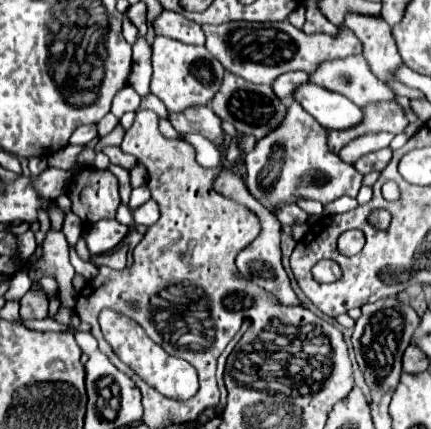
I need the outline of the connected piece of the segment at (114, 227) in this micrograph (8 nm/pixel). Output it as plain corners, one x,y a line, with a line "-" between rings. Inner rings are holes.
105,218
105,220
95,222
93,226
87,226
83,234
87,240
89,252
93,256
99,256
99,254
111,252
129,234
129,226
123,226
117,220

